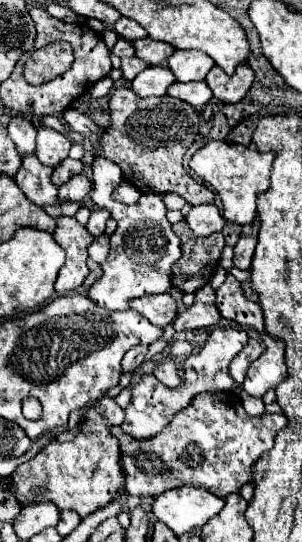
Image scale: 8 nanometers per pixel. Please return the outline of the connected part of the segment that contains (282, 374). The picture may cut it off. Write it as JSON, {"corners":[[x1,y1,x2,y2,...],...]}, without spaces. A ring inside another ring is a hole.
{"corners":[[266,332,260,334,266,350,260,354,258,360,254,360,246,372,246,380,242,384,244,392,248,392,254,398,262,398,266,390,276,388,286,378,286,364,282,358,284,344,280,338,270,338]]}

